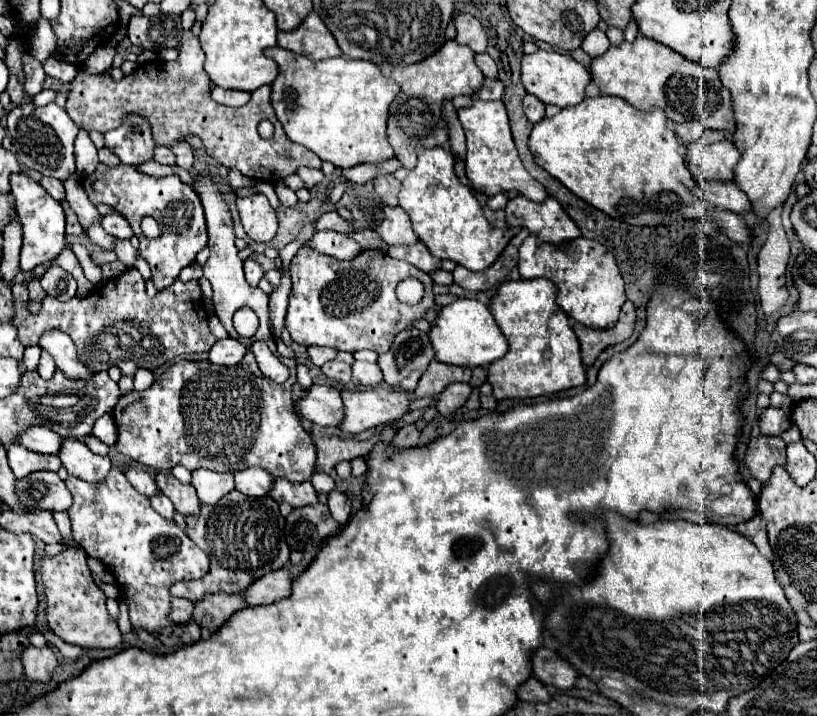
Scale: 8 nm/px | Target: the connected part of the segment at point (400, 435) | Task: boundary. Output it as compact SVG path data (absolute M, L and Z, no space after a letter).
M403 425L397 431L393 443L399 445L399 447L413 447L413 445L417 445L419 443L419 429L415 425Z

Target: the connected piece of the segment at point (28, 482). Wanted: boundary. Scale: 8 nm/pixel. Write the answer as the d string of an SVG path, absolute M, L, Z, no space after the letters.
M37 471L17 481L19 501L25 509L67 511L71 507L71 493L57 473Z

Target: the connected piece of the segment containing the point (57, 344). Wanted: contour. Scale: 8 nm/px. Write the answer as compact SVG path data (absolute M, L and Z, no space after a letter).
M47 331L41 337L39 347L55 359L57 369L61 369L65 373L65 377L71 377L71 379L89 379L91 377L91 371L87 371L87 367L83 363L79 363L75 345L67 333Z

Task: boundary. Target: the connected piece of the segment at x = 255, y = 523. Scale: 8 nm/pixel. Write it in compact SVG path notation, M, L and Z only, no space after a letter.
M231 491L217 505L201 503L199 515L185 517L185 525L187 525L185 533L191 537L191 541L195 541L197 547L201 547L209 555L211 571L205 577L201 577L199 581L175 583L171 587L171 595L175 595L175 597L183 597L183 599L189 599L189 601L199 601L207 593L221 593L221 591L225 591L225 593L243 593L261 575L265 575L269 571L283 569L289 563L289 545L287 545L285 535L283 535L285 519L279 513L277 501L273 501L269 495L265 495L261 499L253 499L253 497L241 495L239 491Z

